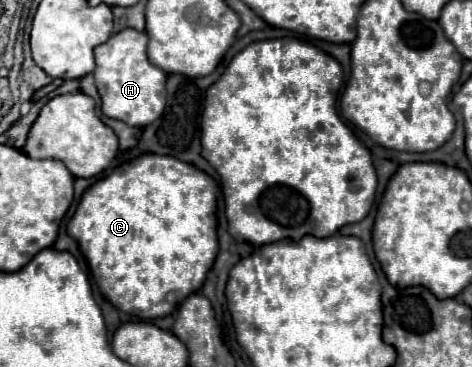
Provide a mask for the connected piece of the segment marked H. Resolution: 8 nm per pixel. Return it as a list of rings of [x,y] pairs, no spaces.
[[[125,28],[95,48],[97,66],[93,74],[101,96],[103,114],[139,128],[155,122],[163,114],[167,96],[165,92],[167,74],[149,62],[147,42],[149,38],[145,32]]]

